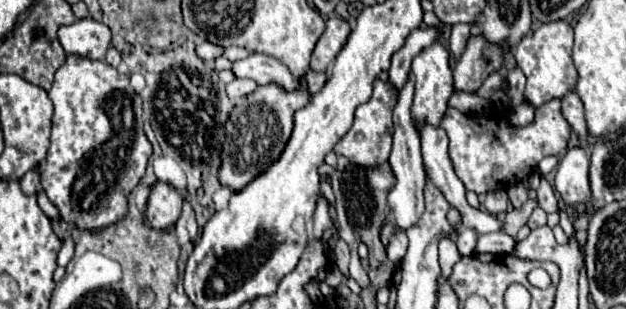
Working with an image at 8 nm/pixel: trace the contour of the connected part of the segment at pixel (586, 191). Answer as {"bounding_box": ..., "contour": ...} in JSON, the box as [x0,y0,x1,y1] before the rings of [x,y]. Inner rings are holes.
{"bounding_box":[555,147,591,209],"contour":[[[573,147],[561,157],[555,175],[555,189],[567,209],[591,199],[589,155],[583,147]]]}

